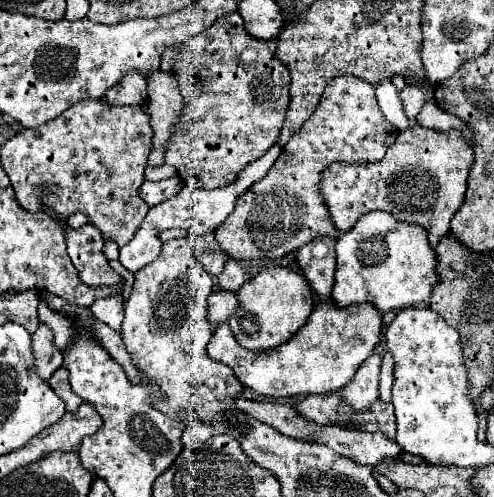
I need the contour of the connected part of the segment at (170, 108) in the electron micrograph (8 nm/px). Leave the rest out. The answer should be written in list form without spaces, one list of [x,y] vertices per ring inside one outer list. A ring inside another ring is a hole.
[[[156,72],[148,76],[148,110],[150,110],[150,120],[154,128],[154,148],[150,152],[148,164],[164,164],[164,148],[168,138],[172,136],[172,128],[176,120],[180,118],[182,110],[186,106],[182,92],[178,88],[178,82],[172,74],[166,72]]]

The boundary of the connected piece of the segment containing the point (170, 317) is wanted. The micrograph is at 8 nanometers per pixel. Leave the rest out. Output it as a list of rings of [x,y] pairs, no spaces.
[[[188,238],[170,240],[162,246],[160,256],[146,264],[142,270],[134,274],[134,288],[124,304],[124,322],[120,328],[122,342],[132,356],[134,366],[142,372],[144,384],[158,386],[162,392],[162,400],[154,402],[160,412],[184,420],[186,412],[192,412],[196,420],[202,420],[210,426],[220,426],[224,432],[242,432],[244,424],[236,418],[240,410],[236,408],[236,400],[242,398],[242,384],[232,374],[232,368],[220,362],[214,362],[208,356],[208,342],[214,334],[212,324],[208,322],[208,296],[214,288],[208,272],[196,262]]]

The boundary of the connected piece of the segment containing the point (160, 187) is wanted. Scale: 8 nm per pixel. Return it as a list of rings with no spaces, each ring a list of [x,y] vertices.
[[[176,174],[176,176],[168,178],[168,180],[160,180],[160,182],[144,182],[140,186],[140,196],[152,208],[152,206],[176,196],[182,190],[182,186],[184,186],[184,182]]]

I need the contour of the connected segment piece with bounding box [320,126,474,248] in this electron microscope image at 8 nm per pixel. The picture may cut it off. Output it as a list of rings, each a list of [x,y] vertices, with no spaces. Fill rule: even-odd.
[[[416,126],[416,128],[400,132],[400,136],[396,138],[396,144],[392,144],[386,156],[376,164],[332,164],[322,176],[320,190],[330,210],[332,222],[336,224],[340,232],[354,228],[354,224],[358,222],[362,214],[368,214],[372,210],[382,210],[382,212],[390,212],[400,222],[410,222],[410,224],[418,224],[426,228],[428,242],[432,248],[436,248],[436,244],[450,232],[450,220],[464,200],[472,158],[474,158],[472,148],[468,146],[460,130],[442,132],[442,130]]]

